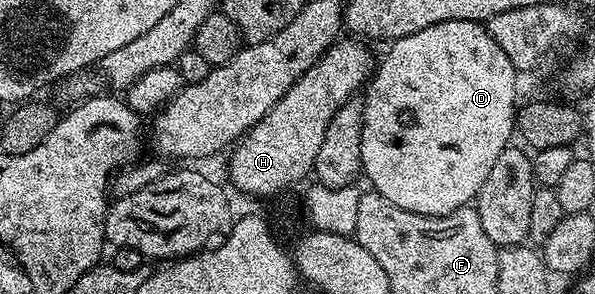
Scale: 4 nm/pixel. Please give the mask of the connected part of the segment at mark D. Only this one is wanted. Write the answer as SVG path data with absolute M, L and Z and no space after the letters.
M445 21L437 25L429 25L417 33L413 33L404 39L394 40L390 44L384 59L378 60L377 66L366 84L365 98L363 99L363 129L361 133L361 161L363 162L362 174L367 175L370 186L381 197L393 201L401 209L409 213L418 215L448 215L457 209L468 206L479 194L481 185L485 185L485 177L489 177L489 172L493 169L497 157L512 142L513 132L517 127L517 102L515 103L515 78L517 72L513 61L505 57L501 45L493 41L493 37L488 33L486 26L473 21Z

